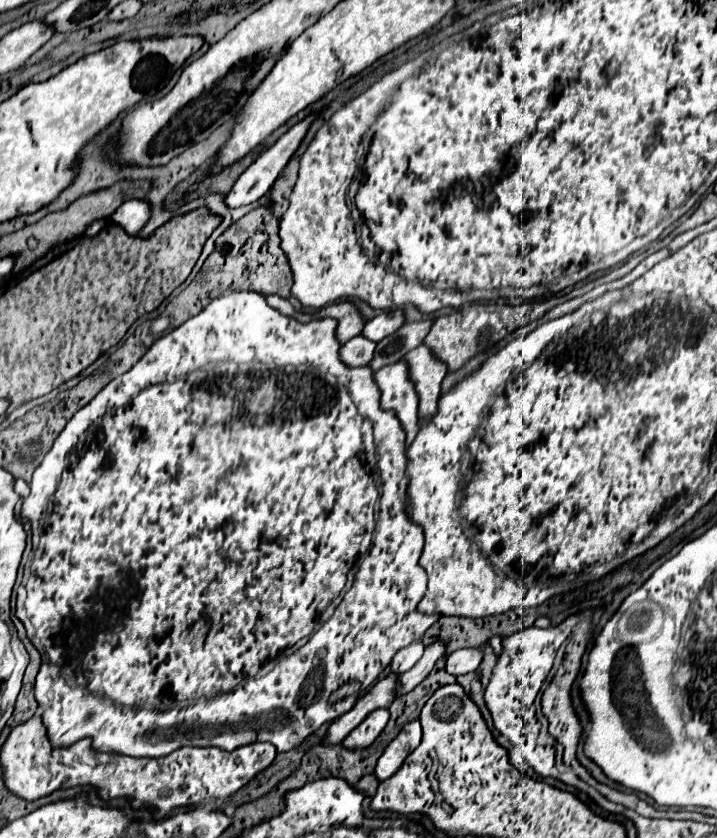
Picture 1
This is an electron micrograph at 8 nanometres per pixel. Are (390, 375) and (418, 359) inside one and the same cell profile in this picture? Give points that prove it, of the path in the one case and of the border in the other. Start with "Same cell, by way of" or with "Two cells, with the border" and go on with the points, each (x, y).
Two cells, with the border (403, 360), (406, 362), (406, 365), (408, 366), (410, 379), (413, 381), (416, 393), (418, 394), (418, 419), (420, 426)

